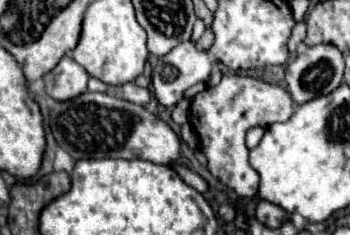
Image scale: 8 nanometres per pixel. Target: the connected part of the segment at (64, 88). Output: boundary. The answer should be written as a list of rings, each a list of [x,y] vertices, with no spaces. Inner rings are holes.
[[[63,56],[61,62],[49,74],[45,74],[43,80],[47,94],[57,102],[65,102],[81,96],[87,90],[89,74],[71,56]]]

